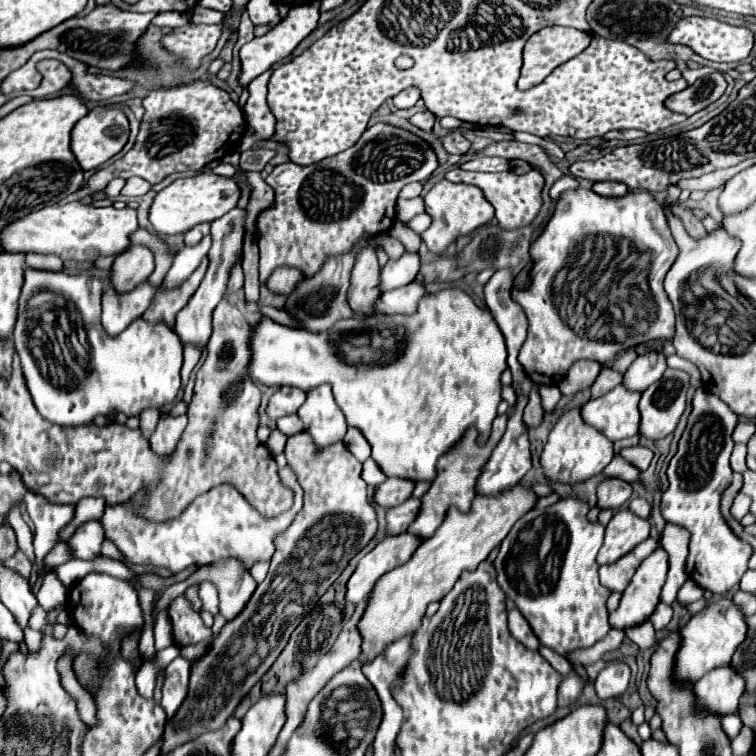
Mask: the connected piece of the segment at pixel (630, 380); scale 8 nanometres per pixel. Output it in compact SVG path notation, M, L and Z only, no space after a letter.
M651 351L645 355L639 355L631 367L625 371L623 375L623 385L631 391L643 393L651 383L659 381L665 373L667 365L665 365L665 355Z

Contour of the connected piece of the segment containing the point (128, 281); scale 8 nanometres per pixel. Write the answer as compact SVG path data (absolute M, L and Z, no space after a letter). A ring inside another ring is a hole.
M131 245L125 253L115 257L107 283L113 289L119 289L119 293L131 291L153 273L153 267L153 253L143 245Z

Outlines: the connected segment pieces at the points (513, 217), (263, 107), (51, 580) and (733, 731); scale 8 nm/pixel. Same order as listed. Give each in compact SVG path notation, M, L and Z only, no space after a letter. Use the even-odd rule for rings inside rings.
M453 167L445 175L445 179L453 181L453 183L477 185L485 193L487 201L495 207L495 219L499 221L499 227L507 229L507 231L529 225L537 217L537 213L543 205L541 191L543 191L545 179L537 171L529 171L529 173L523 173L523 175L517 175L513 169L507 169L503 173L471 173L471 171L461 171L459 167ZM491 187L493 187L493 201L491 201Z
M271 71L261 73L259 77L255 77L249 83L249 99L243 107L243 115L245 121L251 129L255 129L255 133L251 136L243 136L239 150L247 151L251 149L254 144L269 139L275 133L275 117L267 105L267 81L271 77Z
M49 569L49 573L45 575L45 579L41 583L41 589L37 593L37 601L45 611L49 611L55 605L65 603L67 601L67 593L69 593L69 589L59 581L55 569Z
M737 713L723 717L723 731L725 731L725 735L727 735L729 739L733 739L733 737L741 731L741 727L743 727L743 723L741 723L741 719L739 719Z

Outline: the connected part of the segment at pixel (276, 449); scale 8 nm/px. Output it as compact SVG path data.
M278 429L272 431L271 435L265 442L266 448L273 454L273 456L283 453L287 436Z

